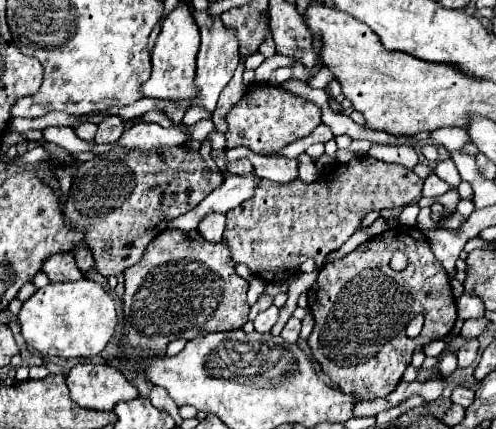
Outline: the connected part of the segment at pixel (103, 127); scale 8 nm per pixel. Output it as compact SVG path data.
M109 115L99 123L95 141L97 143L115 143L125 131L125 119L121 115Z

